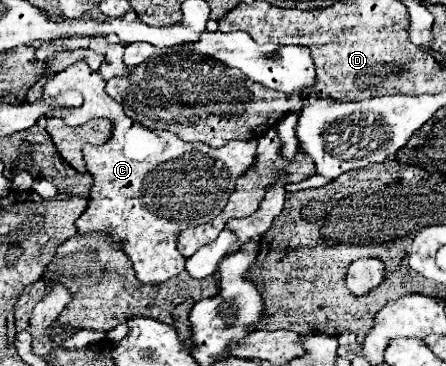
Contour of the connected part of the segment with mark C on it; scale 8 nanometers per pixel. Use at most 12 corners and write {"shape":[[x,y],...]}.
{"shape":[[86,61],[50,77],[98,117],[80,235],[120,243],[142,283],[184,271],[176,235],[220,215],[256,139],[220,149],[132,121]]}

